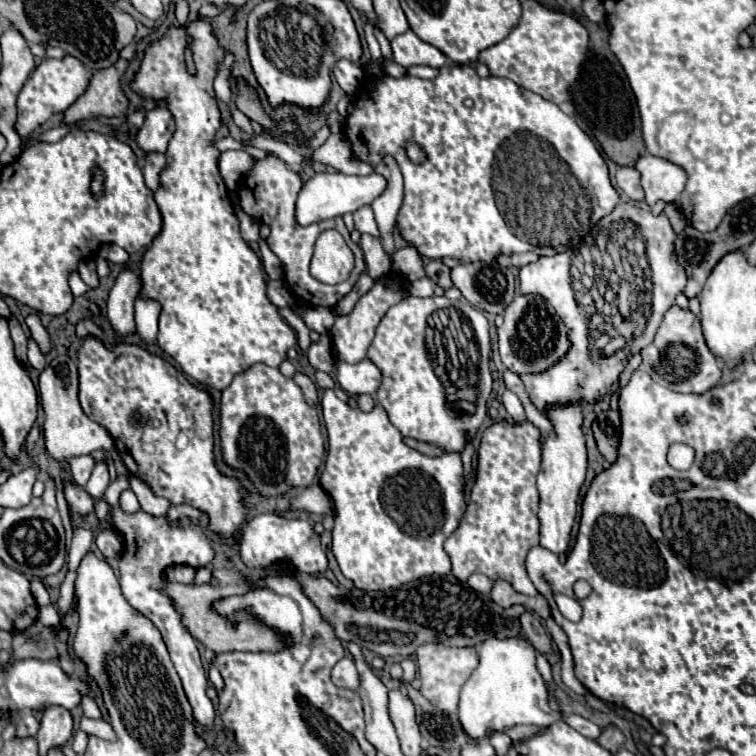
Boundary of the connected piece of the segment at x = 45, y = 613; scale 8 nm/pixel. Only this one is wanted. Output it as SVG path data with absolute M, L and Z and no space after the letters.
M43 602L39 604L39 618L37 620L45 626L57 626L61 622L55 606L53 604L43 604Z

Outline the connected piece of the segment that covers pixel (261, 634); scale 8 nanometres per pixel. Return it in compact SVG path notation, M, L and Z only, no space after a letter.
M167 582L161 592L171 598L175 610L179 612L183 626L187 628L187 632L201 642L205 648L213 650L215 654L223 654L223 652L233 652L233 650L249 650L249 652L259 652L259 650L269 650L269 652L277 652L285 646L285 640L281 640L281 636L277 636L275 632L269 632L269 628L265 628L259 620L253 620L253 616L249 616L247 612L239 612L235 618L239 620L239 626L233 630L229 620L221 618L217 612L211 610L211 602L219 600L223 596L231 596L231 594L245 594L251 586L249 584L237 584L237 586L211 586L211 584L201 584L201 586L185 586L185 584L177 584L177 582Z

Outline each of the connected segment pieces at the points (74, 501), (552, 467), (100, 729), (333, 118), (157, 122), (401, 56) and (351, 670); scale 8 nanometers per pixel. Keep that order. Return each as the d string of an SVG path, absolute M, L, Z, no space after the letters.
M67 486L65 488L65 498L71 510L75 510L79 516L85 516L93 510L93 498L79 486Z
M553 404L545 408L547 420L553 424L553 430L547 434L543 442L543 460L541 460L541 470L537 476L537 486L541 494L541 506L539 506L539 520L541 520L541 546L561 554L569 548L571 540L571 528L577 516L577 496L579 490L585 482L585 472L587 472L587 450L585 450L585 432L583 432L583 406L581 404Z
M81 718L81 730L85 730L87 734L93 734L93 736L99 736L99 738L105 738L105 740L117 740L117 734L115 730L111 728L109 722L105 720L91 720L91 718Z
M337 111L330 114L328 124L331 127L331 136L323 146L319 146L315 150L311 160L321 162L321 164L329 164L345 174L371 174L373 166L355 158L347 136L339 130L340 121L341 116Z
M157 106L149 110L143 128L135 136L137 148L141 148L139 150L141 156L151 154L151 152L165 154L167 142L171 140L173 130L175 130L175 122L173 122L173 116L167 112L167 108Z
M407 30L405 34L393 38L391 48L393 48L395 62L399 62L405 68L417 66L417 64L441 68L447 62L447 56L439 48L419 40L413 30Z
M345 656L335 664L335 668L331 670L331 680L333 680L333 684L337 684L341 688L349 688L349 690L359 688L359 674L357 674L357 668L355 668L351 656Z

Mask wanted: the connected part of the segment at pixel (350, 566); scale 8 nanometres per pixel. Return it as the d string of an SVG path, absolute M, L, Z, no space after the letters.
M325 390L321 410L329 434L329 450L319 480L335 504L331 552L337 558L343 576L353 580L357 588L370 593L386 592L424 576L449 574L451 562L443 550L443 542L455 532L465 512L461 454L445 452L441 456L427 456L409 448L403 442L401 432L389 422L381 404L375 404L371 412L361 412L343 402L333 390Z

